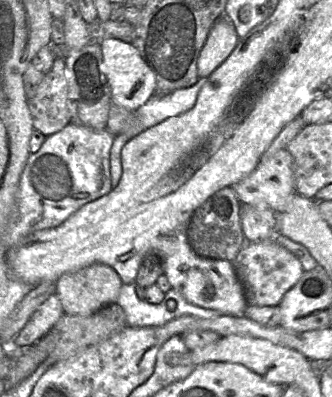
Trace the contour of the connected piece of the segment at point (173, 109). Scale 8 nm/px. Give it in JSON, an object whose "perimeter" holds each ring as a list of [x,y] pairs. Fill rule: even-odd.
{"perimeter":[[[200,77],[194,85],[187,88],[177,89],[167,96],[155,97],[152,95],[144,105],[142,105],[138,110],[135,111],[135,125],[132,126],[134,127],[134,129],[128,131],[134,131],[134,134],[142,133],[145,130],[163,122],[168,118],[178,116],[187,112],[192,107],[194,107],[199,91],[207,81],[208,77]]]}

